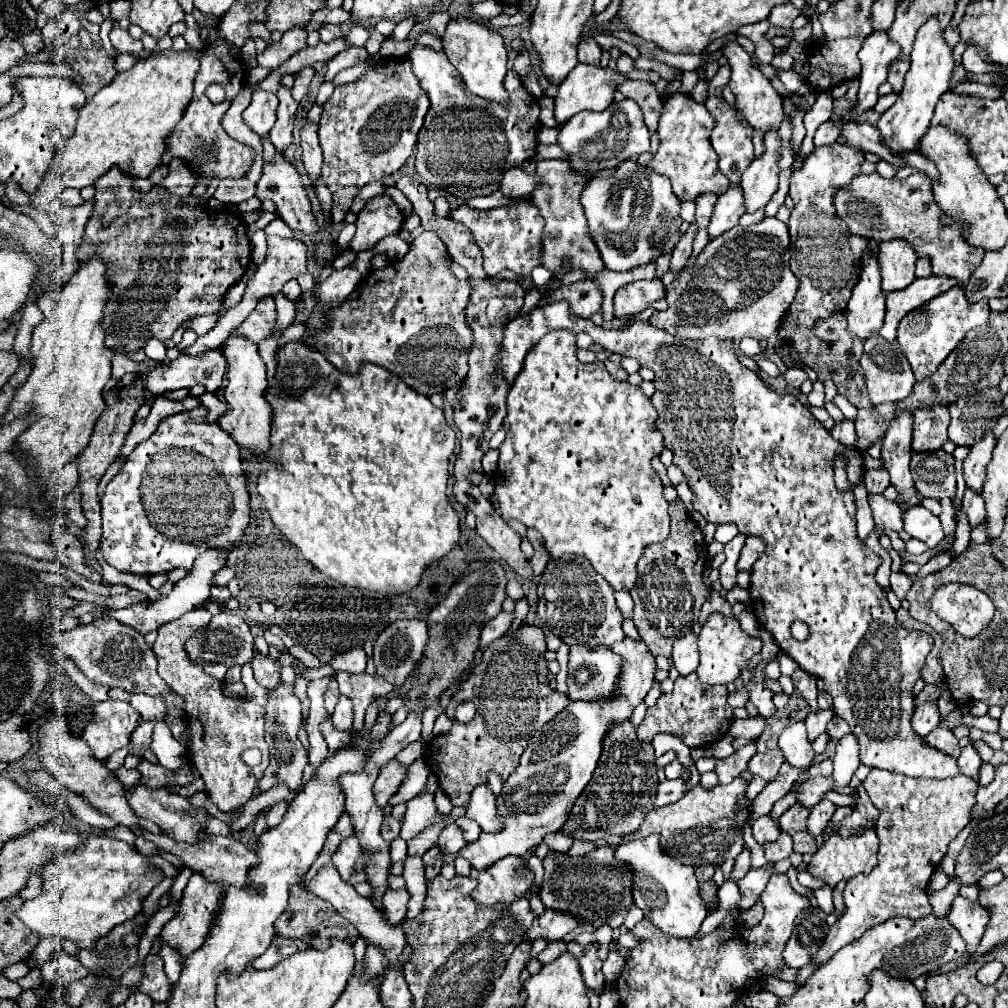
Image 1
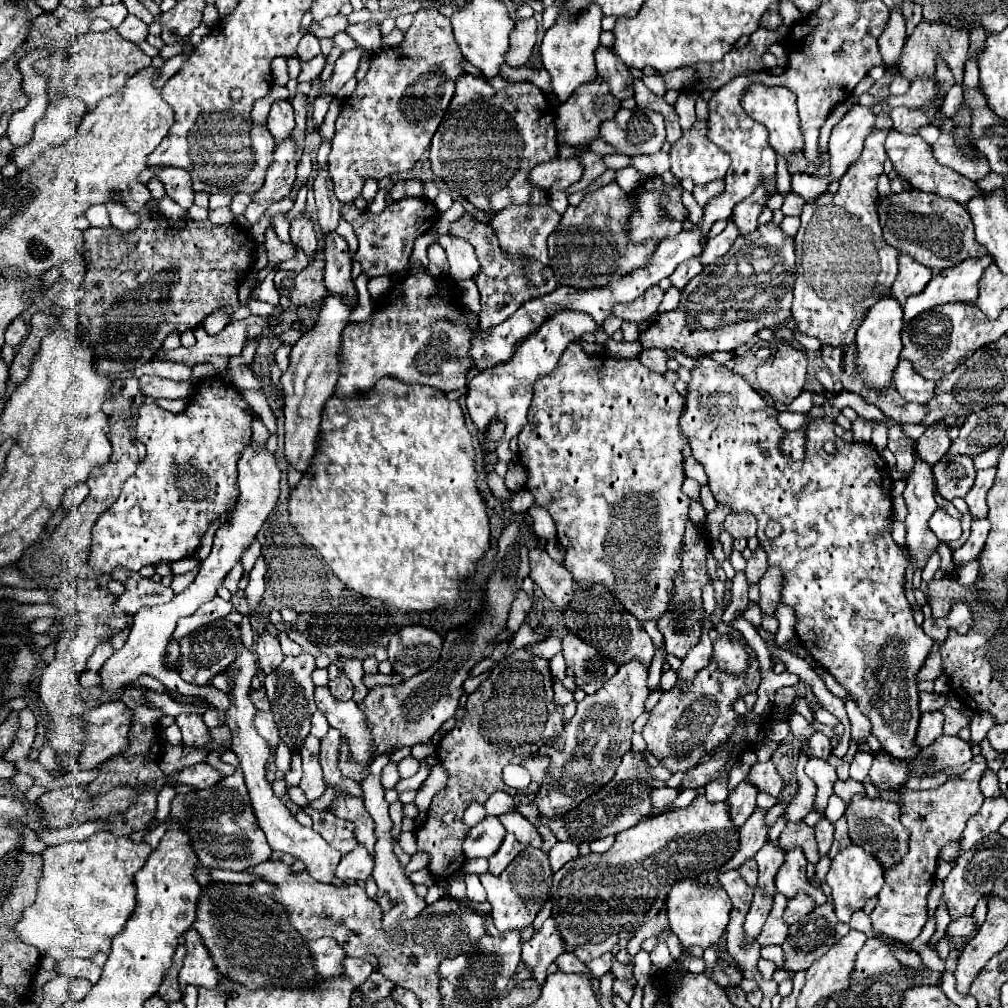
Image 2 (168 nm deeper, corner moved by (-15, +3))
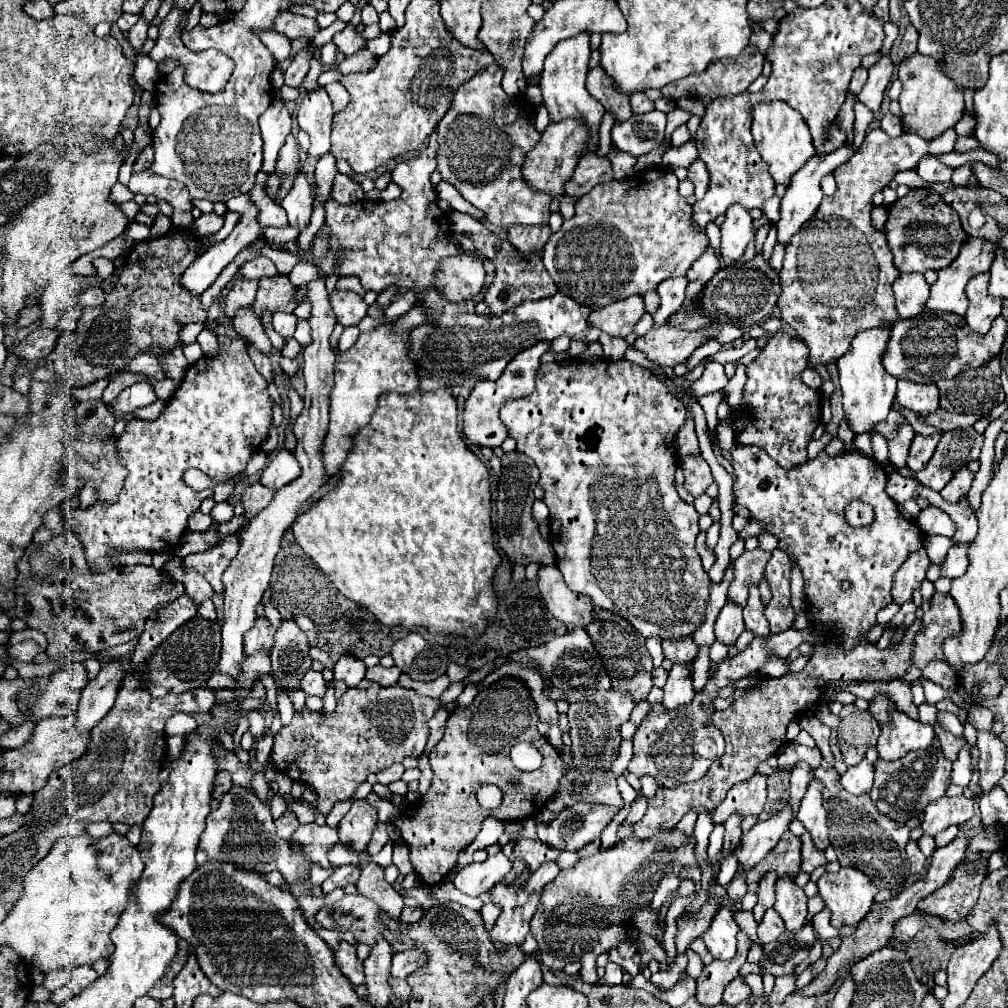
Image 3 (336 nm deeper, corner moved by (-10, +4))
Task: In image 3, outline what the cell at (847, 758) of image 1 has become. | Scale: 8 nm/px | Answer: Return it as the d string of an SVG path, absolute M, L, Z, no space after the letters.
M862 759L862 763L848 767L848 771L842 775L842 787L848 789L852 795L862 795L870 793L870 787L874 785L874 767Z

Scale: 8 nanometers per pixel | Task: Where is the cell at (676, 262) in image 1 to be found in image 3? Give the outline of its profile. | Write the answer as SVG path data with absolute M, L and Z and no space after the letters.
M674 277L666 279L664 283L658 285L658 295L660 295L660 307L656 309L654 317L654 327L662 325L684 301L684 289L686 289L686 279L684 277Z

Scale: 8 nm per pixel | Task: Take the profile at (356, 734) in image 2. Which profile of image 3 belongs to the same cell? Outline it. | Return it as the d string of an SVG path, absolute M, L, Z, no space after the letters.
M306 671L306 675L302 677L300 681L300 687L304 693L308 695L318 695L318 697L324 697L324 691L326 691L326 681L322 677L320 671Z

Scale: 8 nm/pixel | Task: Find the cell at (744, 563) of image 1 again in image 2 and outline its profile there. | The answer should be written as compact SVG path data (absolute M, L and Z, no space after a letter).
M759 546L753 556L747 560L747 568L745 568L745 576L747 576L747 582L749 584L755 584L759 582L759 578L767 572L767 552L763 550L763 546Z

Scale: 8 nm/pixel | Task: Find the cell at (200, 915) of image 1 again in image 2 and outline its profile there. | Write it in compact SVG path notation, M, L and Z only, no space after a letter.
M189 928L183 938L185 938L187 956L185 956L183 968L179 972L181 990L187 984L203 986L203 988L213 990L217 986L217 982L219 982L219 972L215 970L215 962L211 962L209 950L201 944L199 932L195 928Z

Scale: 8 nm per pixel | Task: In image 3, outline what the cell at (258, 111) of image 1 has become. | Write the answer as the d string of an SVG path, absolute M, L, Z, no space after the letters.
M274 101L272 107L260 115L260 131L264 139L262 171L266 171L266 175L274 173L276 169L278 151L284 145L286 135L290 133L290 125L292 125L292 117L282 101Z

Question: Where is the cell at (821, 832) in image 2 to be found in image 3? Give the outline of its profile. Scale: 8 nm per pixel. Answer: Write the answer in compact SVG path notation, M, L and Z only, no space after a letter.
M802 835L802 865L800 865L800 871L802 873L812 873L816 867L824 867L828 861L824 857L822 851L818 851L810 839L810 835Z

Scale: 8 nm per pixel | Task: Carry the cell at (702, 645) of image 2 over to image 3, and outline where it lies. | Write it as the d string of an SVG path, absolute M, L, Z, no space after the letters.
M674 663L672 671L668 673L668 681L662 687L662 691L664 691L662 707L666 711L678 709L678 707L690 703L690 699L694 697L692 677L690 677L688 671L690 671L690 665L686 665L686 663Z

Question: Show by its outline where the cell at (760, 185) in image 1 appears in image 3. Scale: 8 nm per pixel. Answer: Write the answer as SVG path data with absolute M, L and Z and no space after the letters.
M732 205L726 211L726 221L722 223L722 257L728 261L738 261L744 255L746 245L754 237L752 217L742 205Z

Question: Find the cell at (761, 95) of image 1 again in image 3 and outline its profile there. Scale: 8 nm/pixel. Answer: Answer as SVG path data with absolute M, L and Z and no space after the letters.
M782 101L758 103L752 111L752 117L754 117L752 137L754 137L754 145L756 145L758 153L768 163L774 181L782 183L782 185L790 185L792 175L800 167L804 167L810 157L816 155L810 133L808 133L808 125L804 123L804 119L798 111L794 111L790 105L786 105Z

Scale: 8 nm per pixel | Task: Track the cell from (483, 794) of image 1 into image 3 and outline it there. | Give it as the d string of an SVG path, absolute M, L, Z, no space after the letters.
M518 839L516 847L514 847L514 855L516 857L522 857L530 871L536 871L542 863L550 863L550 861L556 861L560 851L552 849L552 847L546 847L542 841L530 841L530 839Z

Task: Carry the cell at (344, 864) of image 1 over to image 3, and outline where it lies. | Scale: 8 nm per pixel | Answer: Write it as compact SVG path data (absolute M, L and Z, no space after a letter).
M344 865L344 867L336 867L332 877L328 877L324 883L322 883L322 891L324 895L328 895L332 889L336 887L346 887L348 883L356 883L360 877L360 871L352 865Z

